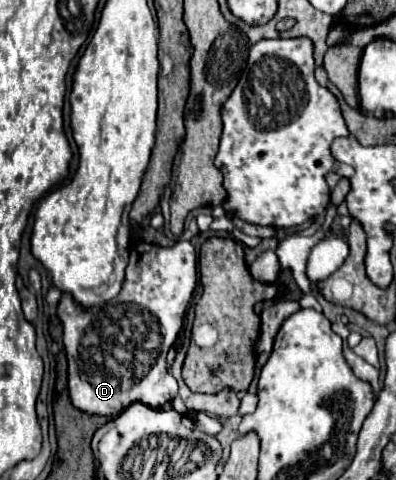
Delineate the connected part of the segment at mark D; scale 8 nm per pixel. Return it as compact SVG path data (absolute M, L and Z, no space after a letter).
M178 241L174 247L136 243L130 251L124 289L102 307L82 311L70 295L62 295L58 317L64 327L64 347L68 355L68 389L72 405L90 415L118 415L132 403L144 403L160 409L178 395L178 383L166 369L166 355L178 337L184 311L198 283L197 253L190 241Z

